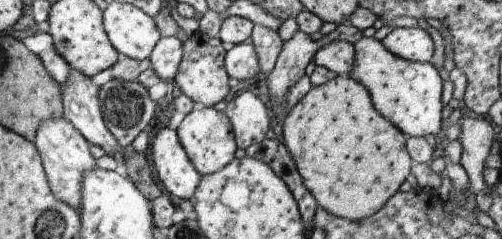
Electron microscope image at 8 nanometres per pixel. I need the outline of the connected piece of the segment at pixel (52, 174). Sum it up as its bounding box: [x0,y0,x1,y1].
[33,117,96,213]

